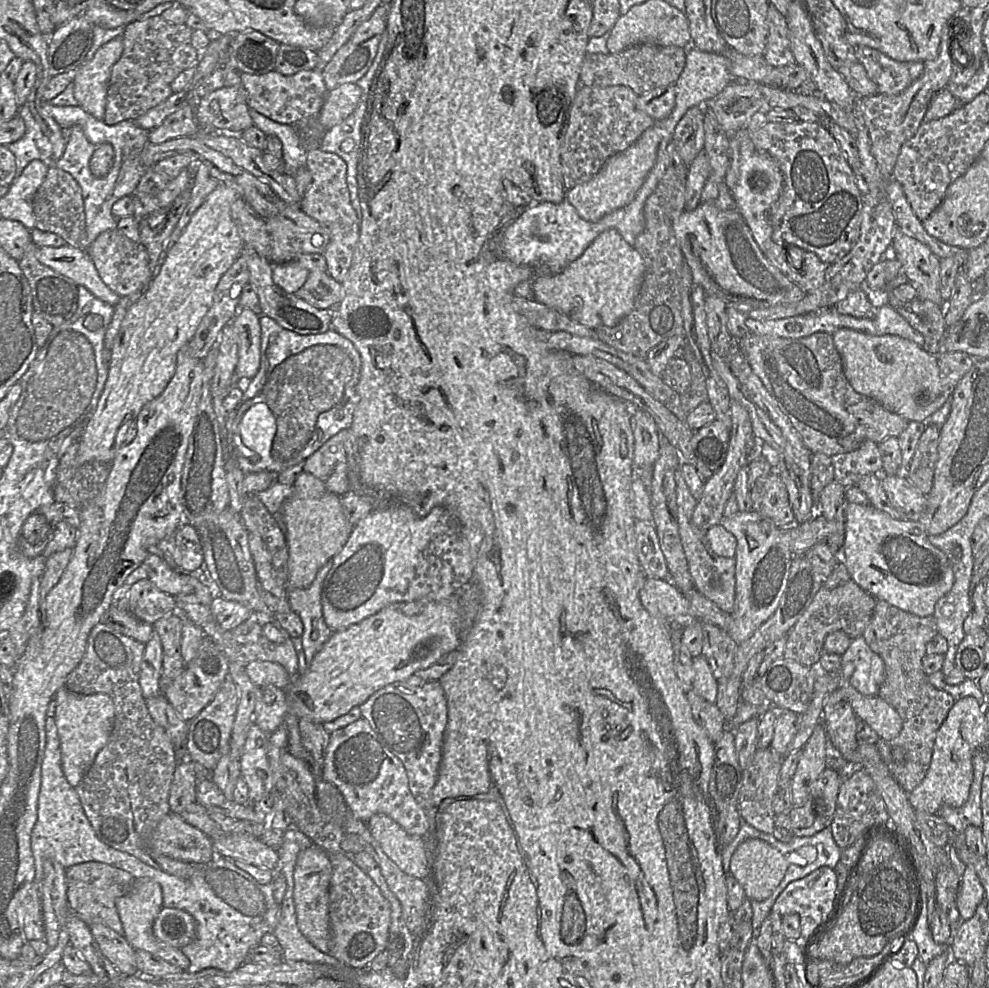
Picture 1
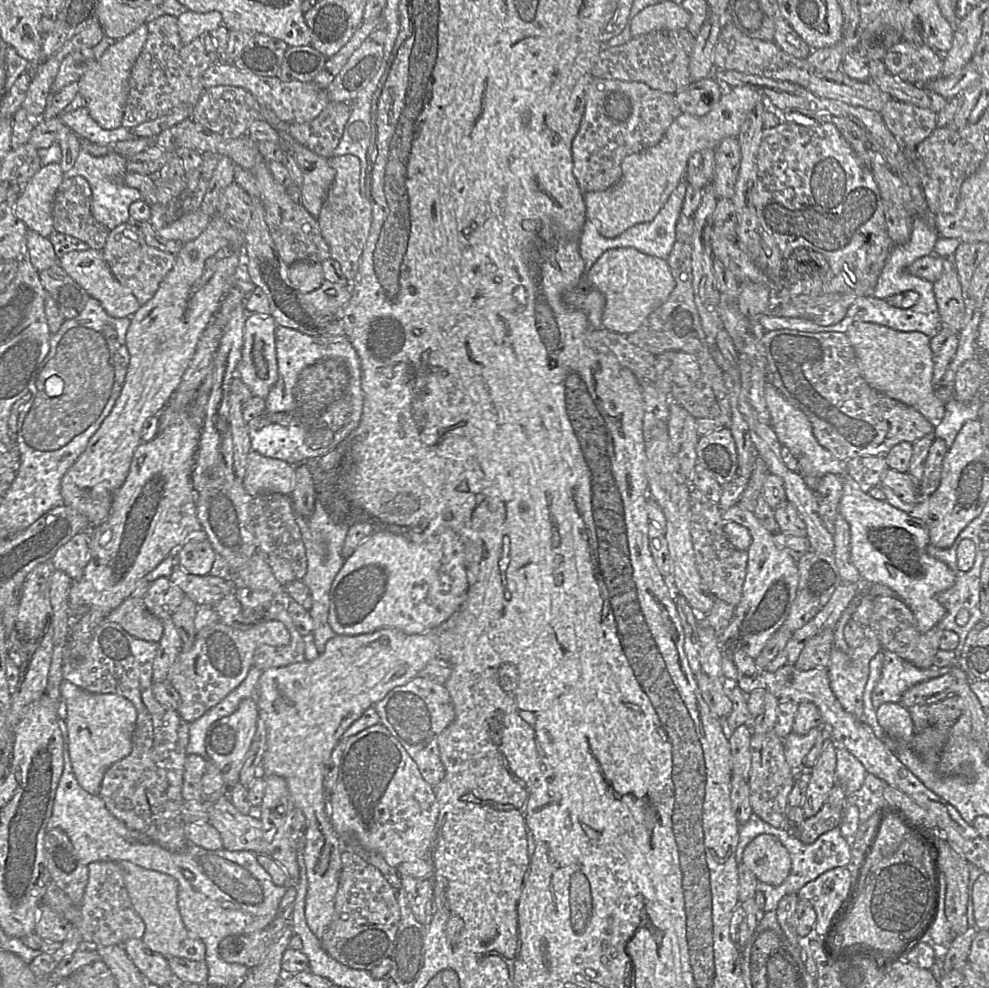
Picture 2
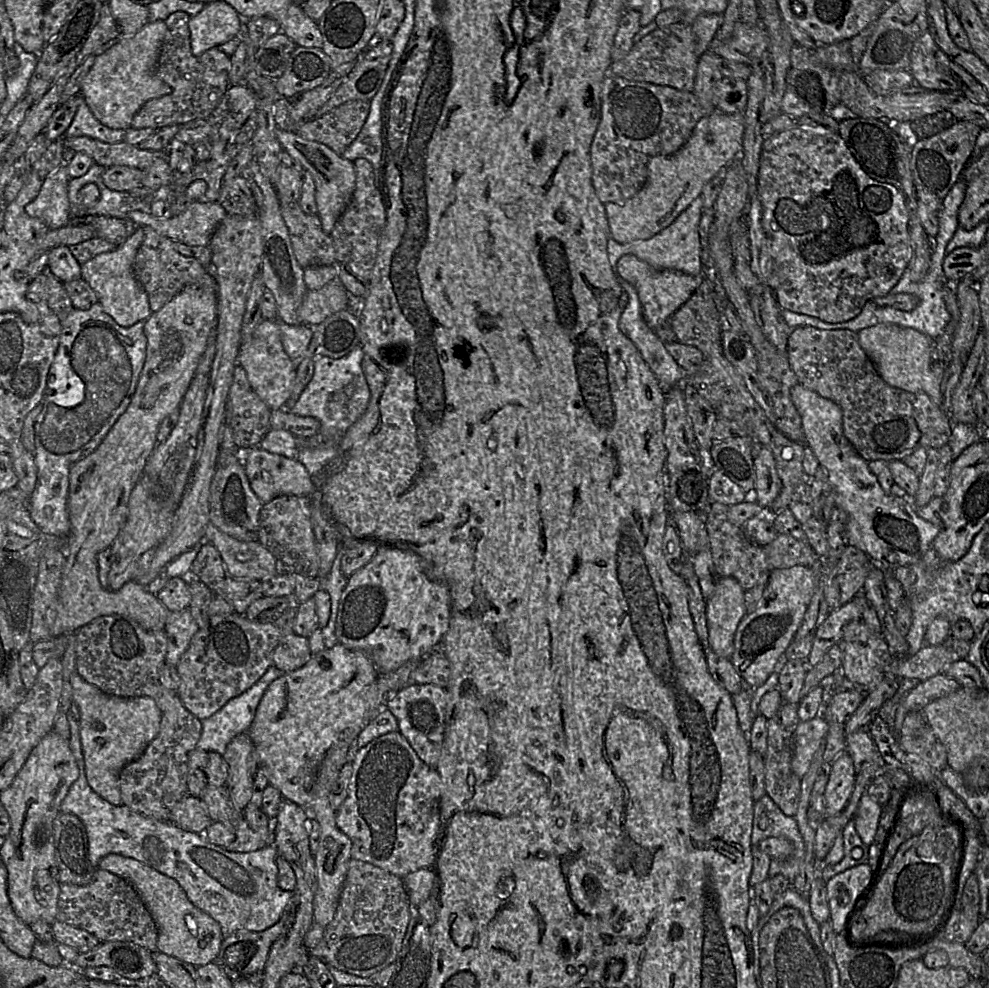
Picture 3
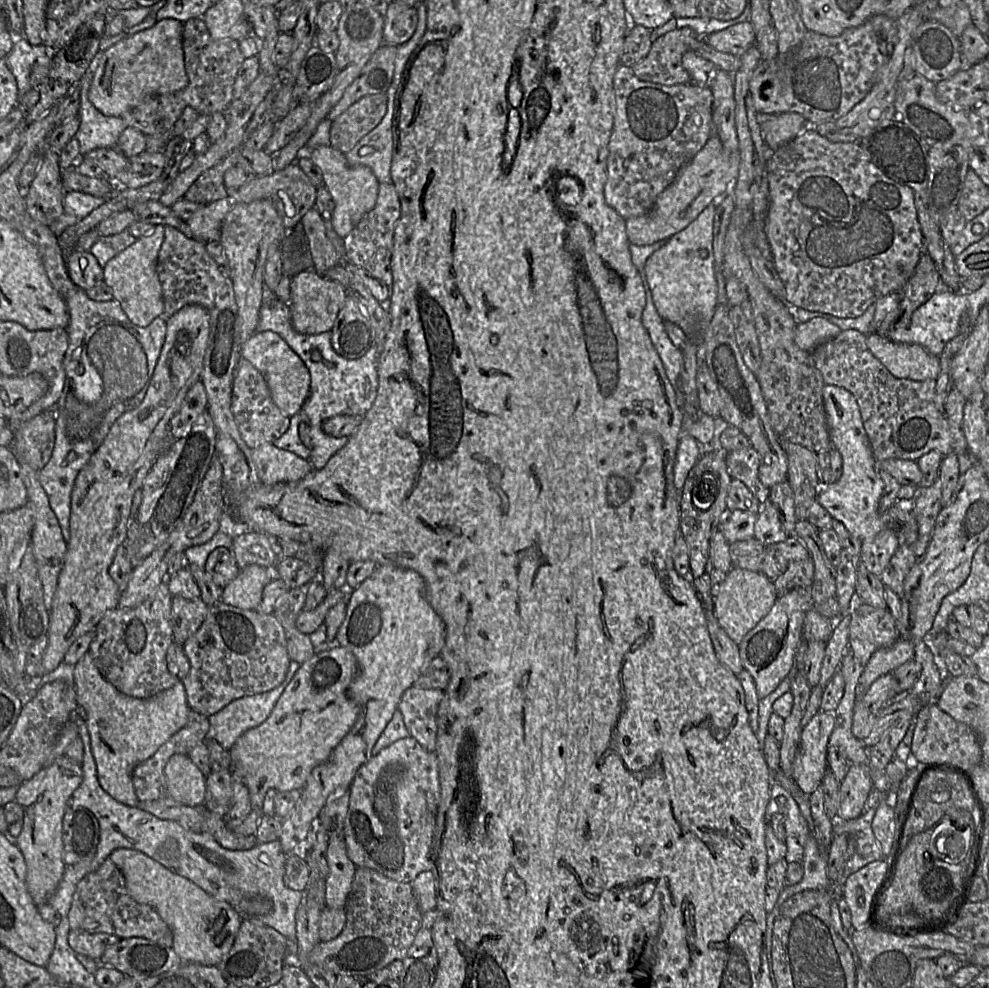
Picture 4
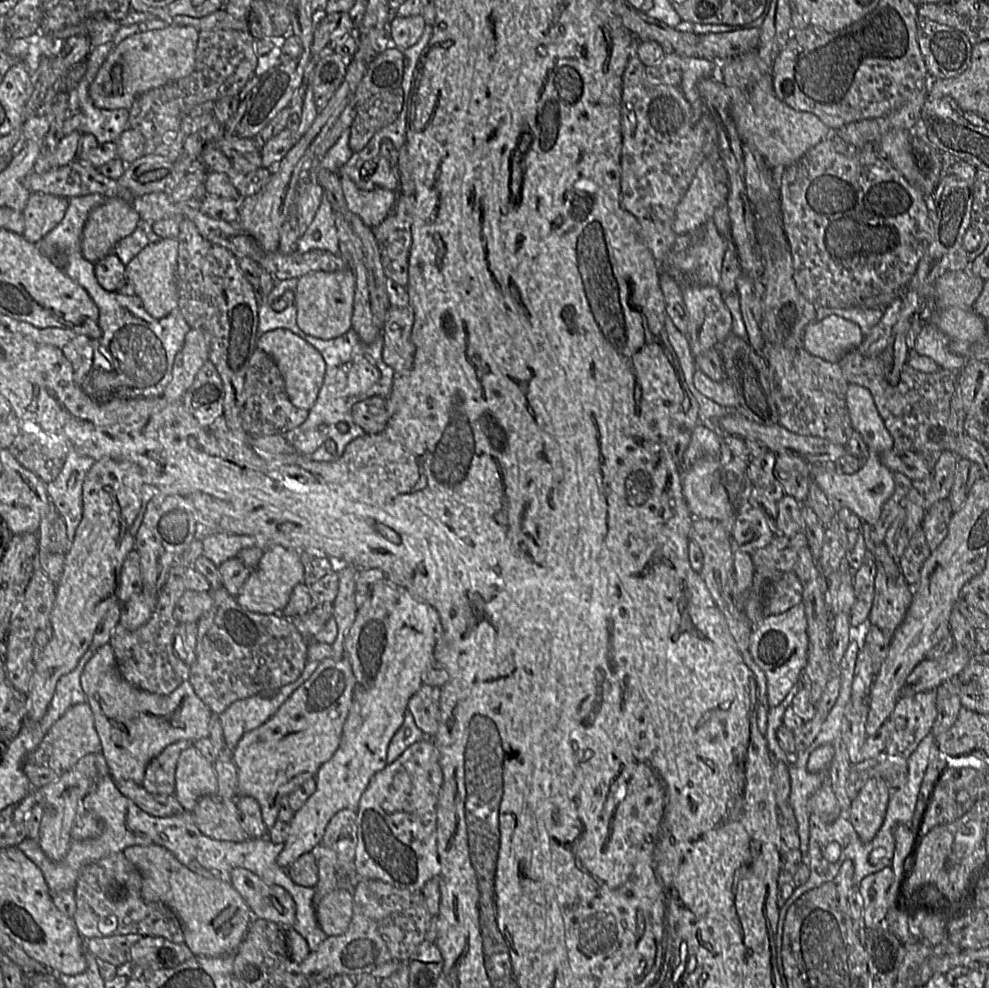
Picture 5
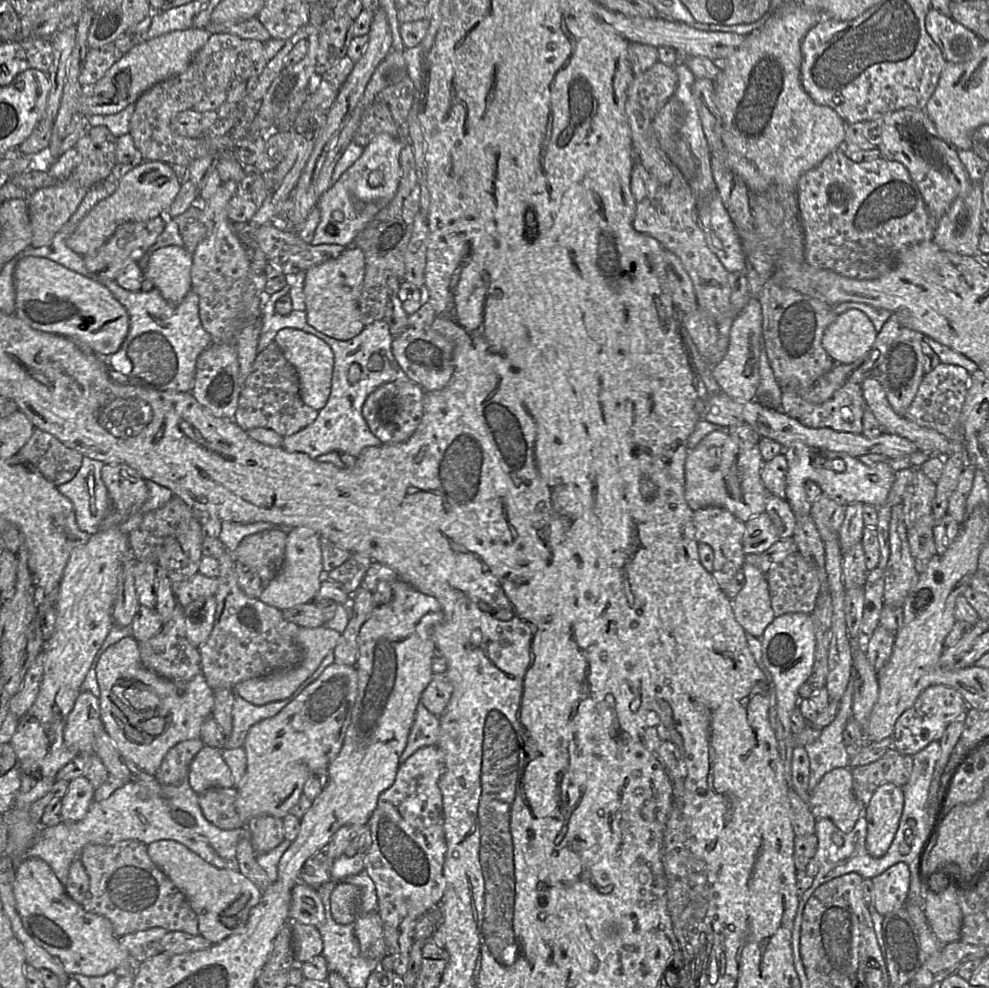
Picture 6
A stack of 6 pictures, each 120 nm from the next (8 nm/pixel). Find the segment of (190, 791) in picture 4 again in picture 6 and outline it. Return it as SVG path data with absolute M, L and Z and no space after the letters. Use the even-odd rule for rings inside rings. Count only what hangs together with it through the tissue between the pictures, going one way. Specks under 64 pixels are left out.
M207 746L191 761L187 781L197 794L212 787L234 786L231 770L222 757L222 750Z

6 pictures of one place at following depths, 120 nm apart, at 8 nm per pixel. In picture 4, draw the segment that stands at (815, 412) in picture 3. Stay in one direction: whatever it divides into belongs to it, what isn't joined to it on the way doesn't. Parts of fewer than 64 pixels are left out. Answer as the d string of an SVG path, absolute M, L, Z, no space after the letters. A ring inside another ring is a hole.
M825 385L822 393L832 447L842 456L842 473L833 483L818 483L816 500L852 535L863 541L890 529L896 533L899 547L912 546L918 538L914 502L898 500L886 512L879 510L884 482L878 474L879 463L873 455L856 398L847 389L834 385Z

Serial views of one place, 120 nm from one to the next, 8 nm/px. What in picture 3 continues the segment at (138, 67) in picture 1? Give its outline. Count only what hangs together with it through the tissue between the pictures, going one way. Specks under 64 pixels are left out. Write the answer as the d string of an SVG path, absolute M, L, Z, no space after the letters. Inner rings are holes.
M176 11L164 21L167 27L157 63L155 75L167 83L172 91L168 95L148 100L133 116L130 127L135 129L161 129L172 124L182 125L195 119L206 119L220 103L229 88L230 57L218 49L210 48L194 56L191 51L190 15Z

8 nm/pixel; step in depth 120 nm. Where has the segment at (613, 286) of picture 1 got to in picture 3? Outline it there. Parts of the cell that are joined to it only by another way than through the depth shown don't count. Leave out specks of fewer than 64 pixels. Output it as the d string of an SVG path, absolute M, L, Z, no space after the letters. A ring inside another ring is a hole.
M626 254L619 258L616 274L620 281L626 281L637 291L643 318L654 330L668 322L668 318L691 296L701 285L704 276L691 276L673 269L657 269L634 255Z

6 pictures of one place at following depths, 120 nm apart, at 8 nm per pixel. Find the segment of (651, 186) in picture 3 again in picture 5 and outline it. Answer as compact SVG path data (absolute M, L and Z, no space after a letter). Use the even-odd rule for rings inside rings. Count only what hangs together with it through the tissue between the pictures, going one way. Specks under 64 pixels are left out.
M704 159L676 208L674 232L679 236L697 231L727 201L728 195L728 183L718 179L712 163Z

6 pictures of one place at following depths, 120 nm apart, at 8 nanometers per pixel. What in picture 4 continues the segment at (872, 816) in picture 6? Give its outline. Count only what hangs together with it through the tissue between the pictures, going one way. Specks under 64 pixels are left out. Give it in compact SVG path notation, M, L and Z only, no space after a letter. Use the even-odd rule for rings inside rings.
M851 764L840 783L840 806L836 817L843 820L858 818L873 789L869 769L865 765Z

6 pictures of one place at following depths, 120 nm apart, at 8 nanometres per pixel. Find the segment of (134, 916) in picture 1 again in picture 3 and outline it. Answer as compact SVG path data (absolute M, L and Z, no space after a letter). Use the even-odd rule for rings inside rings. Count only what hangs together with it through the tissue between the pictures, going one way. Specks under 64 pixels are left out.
M120 854L106 855L101 859L98 867L123 878L138 893L157 926L157 951L195 967L215 960L224 940L221 926L188 899L176 880L138 860Z

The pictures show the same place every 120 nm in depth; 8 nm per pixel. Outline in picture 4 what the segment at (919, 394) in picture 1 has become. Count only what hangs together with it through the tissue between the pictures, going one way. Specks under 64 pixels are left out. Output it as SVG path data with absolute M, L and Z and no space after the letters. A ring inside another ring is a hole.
M877 333L866 335L871 353L897 378L926 381L940 372L938 357L918 344L895 342Z

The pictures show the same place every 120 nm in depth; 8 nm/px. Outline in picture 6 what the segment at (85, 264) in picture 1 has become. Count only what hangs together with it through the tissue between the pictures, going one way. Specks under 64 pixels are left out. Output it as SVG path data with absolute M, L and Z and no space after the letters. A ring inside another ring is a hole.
M185 247L158 248L137 263L144 279L150 280L170 305L180 304L191 290L192 253Z

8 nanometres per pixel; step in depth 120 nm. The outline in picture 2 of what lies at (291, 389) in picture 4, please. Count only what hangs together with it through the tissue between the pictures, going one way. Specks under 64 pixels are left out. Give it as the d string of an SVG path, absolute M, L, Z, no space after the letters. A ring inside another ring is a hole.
M249 314L244 326L244 344L241 360L236 367L236 377L250 389L251 393L266 399L271 388L278 380L278 363L275 342L276 322L270 315Z

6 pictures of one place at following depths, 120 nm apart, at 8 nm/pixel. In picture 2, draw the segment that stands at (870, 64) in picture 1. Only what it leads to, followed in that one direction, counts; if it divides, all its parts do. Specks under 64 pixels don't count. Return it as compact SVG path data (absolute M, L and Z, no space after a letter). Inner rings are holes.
M900 42L881 60L887 73L911 84L923 84L942 77L942 56L925 44Z

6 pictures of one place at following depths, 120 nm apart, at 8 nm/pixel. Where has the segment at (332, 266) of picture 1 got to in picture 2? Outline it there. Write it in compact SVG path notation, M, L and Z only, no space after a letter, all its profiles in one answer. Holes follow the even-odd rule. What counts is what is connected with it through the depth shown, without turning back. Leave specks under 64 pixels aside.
M354 155L333 156L328 159L335 170L334 181L328 191L321 211L316 218L330 247L330 258L337 261L349 282L358 272L364 246L372 224L372 205L361 185L361 163Z

